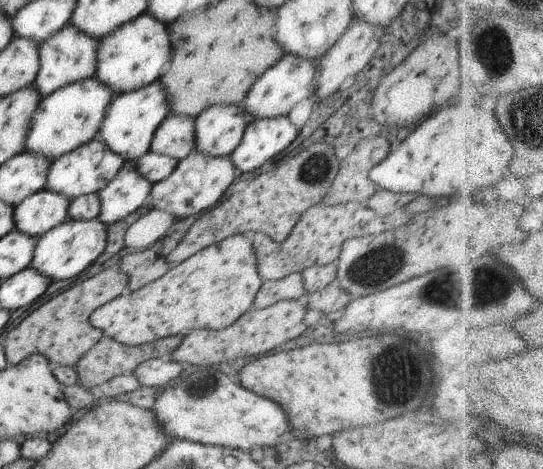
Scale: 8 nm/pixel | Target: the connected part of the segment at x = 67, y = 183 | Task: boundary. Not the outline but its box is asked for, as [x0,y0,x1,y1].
[45,138,125,200]

